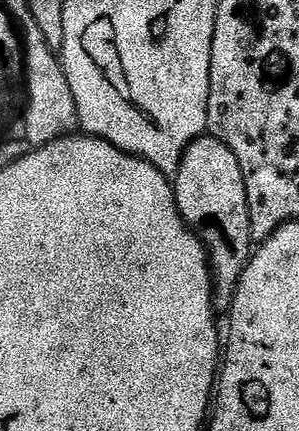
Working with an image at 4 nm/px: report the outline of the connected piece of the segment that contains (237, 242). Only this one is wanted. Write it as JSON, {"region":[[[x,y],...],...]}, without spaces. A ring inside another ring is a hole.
{"region":[[[214,137],[196,138],[186,148],[180,166],[176,169],[174,189],[178,212],[182,220],[208,251],[208,267],[212,270],[212,292],[217,311],[231,311],[232,297],[236,295],[236,285],[240,283],[242,272],[248,266],[248,260],[254,253],[254,243],[250,232],[250,208],[246,204],[246,180],[242,180],[242,168],[238,164],[238,156],[234,156],[234,152],[226,148],[226,144],[222,144]]]}

